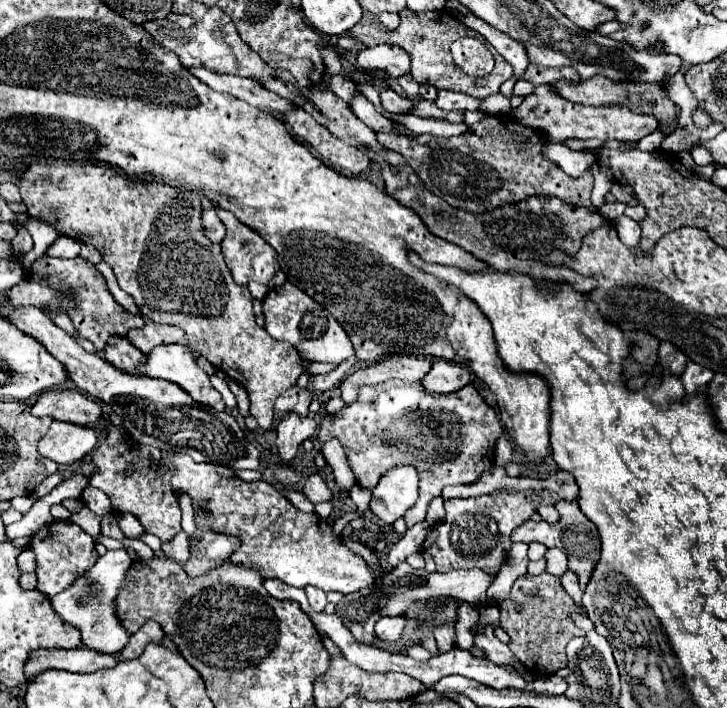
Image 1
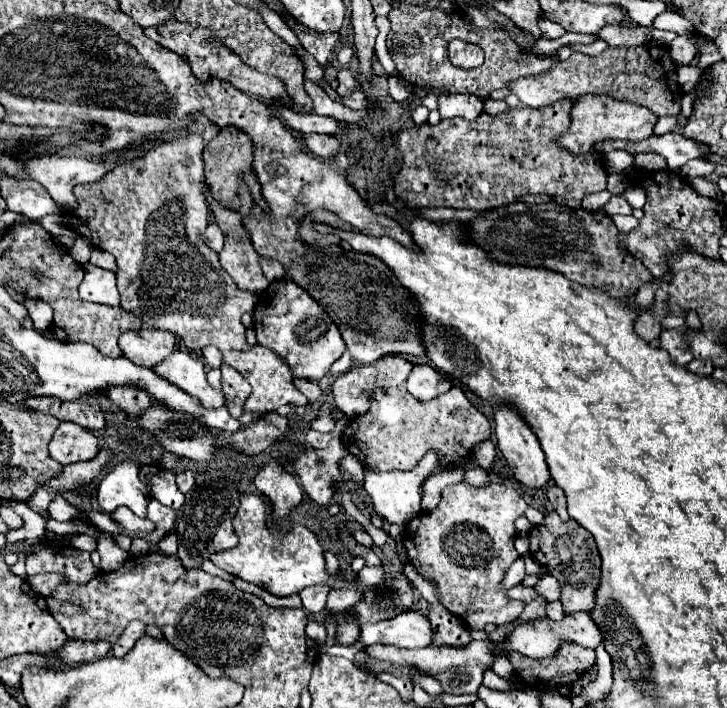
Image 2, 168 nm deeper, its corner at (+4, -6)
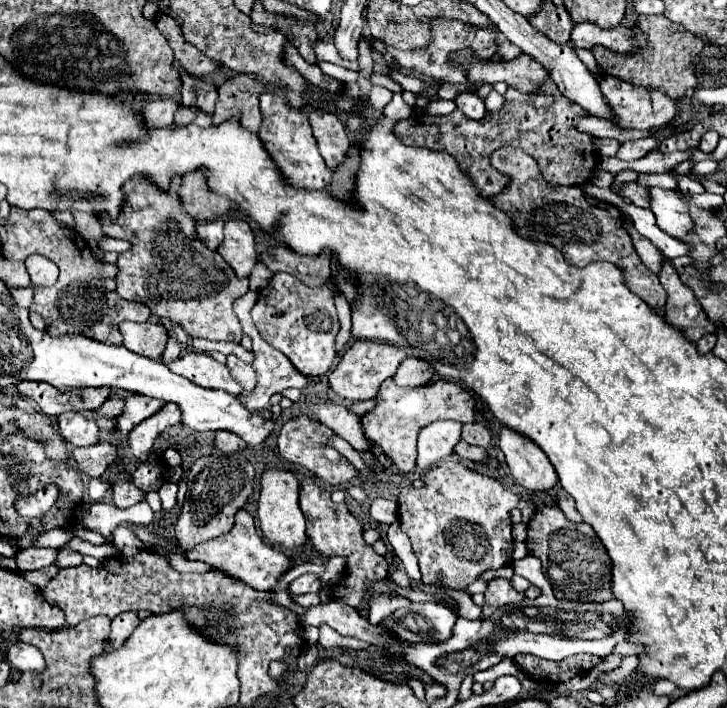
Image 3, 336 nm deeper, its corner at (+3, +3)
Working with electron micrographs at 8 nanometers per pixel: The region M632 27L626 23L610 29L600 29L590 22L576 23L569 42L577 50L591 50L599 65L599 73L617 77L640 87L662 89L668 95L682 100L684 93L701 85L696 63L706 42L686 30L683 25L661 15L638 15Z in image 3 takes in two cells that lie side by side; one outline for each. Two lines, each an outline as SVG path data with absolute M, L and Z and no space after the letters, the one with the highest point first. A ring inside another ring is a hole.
M638 15L635 21L637 28L645 32L648 40L648 49L643 54L633 57L616 57L607 50L593 50L594 58L599 65L599 73L617 77L622 81L640 87L662 89L668 95L682 100L684 93L701 85L701 77L696 71L696 63L705 48L706 42L698 35L686 30L683 25L670 21L661 15Z
M590 22L576 23L571 31L569 42L577 50L603 49L616 57L633 57L648 49L645 32L637 28L625 27L626 23L610 29L600 29Z

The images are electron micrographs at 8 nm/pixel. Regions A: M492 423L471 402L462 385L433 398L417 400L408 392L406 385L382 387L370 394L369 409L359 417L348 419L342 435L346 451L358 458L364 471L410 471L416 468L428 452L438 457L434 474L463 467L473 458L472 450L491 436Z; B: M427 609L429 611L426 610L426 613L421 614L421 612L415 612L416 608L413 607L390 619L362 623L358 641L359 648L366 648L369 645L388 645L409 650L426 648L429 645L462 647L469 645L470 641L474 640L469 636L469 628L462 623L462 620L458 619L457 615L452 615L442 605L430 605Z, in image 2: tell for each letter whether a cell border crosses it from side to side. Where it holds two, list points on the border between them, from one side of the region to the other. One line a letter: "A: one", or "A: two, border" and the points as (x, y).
A: one
B: two, border (426, 612), (433, 631), (431, 644)

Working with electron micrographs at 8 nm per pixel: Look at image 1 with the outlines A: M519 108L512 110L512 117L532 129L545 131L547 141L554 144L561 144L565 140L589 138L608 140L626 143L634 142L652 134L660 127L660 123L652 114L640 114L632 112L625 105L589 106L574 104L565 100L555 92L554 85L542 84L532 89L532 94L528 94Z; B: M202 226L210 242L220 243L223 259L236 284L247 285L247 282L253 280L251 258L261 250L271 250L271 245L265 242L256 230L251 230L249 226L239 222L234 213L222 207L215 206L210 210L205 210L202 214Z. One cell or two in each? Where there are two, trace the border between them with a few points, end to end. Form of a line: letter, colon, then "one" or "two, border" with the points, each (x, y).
A: one
B: two, border (215, 207), (216, 215), (225, 229), (225, 235), (220, 243)

